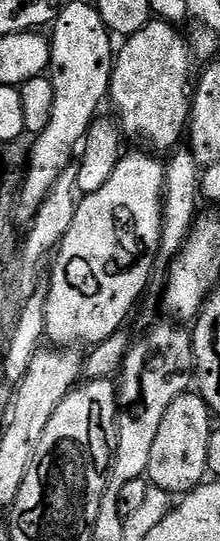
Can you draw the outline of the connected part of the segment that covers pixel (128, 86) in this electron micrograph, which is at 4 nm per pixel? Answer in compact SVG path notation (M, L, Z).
M152 21L140 33L129 36L116 51L114 66L110 69L108 103L118 114L117 126L123 136L143 139L154 147L175 148L178 138L183 138L190 121L192 75L190 79L190 47L177 35L175 28L165 21Z

